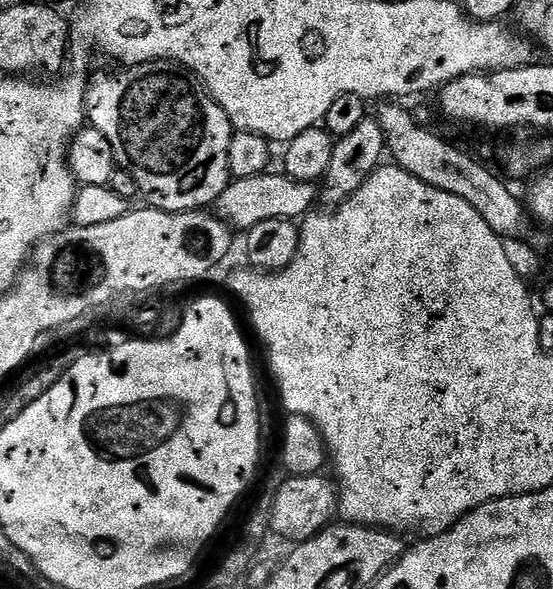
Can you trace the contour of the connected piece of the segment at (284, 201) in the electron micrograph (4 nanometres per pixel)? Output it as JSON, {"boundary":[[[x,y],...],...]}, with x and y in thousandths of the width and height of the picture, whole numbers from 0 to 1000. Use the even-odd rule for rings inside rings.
{"boundary":[[[497,289],[476,292],[459,302],[420,306],[387,348],[389,365],[421,389],[447,390],[467,377],[488,377],[495,370],[541,375],[566,358],[564,345],[575,340],[575,319],[566,309],[546,309]]]}

